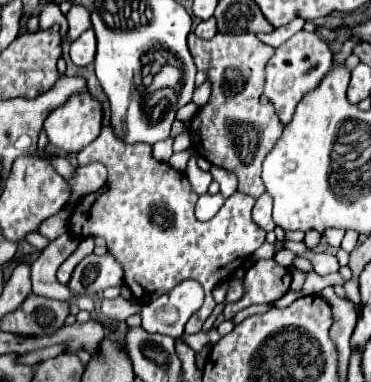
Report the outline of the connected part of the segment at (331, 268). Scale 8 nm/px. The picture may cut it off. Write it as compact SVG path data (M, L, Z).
M287 240L285 246L287 246L287 250L295 252L297 256L307 258L307 260L313 264L313 270L315 270L319 276L327 276L327 274L339 270L339 260L337 260L337 256L317 254L317 252L309 250L305 244L297 244L297 242L291 242L291 240Z

